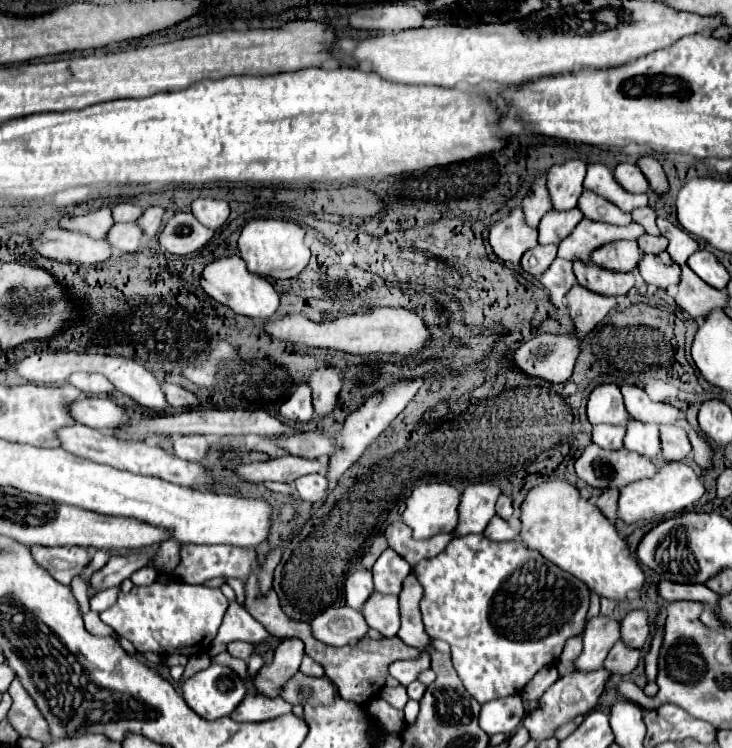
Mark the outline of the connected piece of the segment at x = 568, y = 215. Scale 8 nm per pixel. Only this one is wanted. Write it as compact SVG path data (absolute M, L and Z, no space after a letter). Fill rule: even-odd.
M572 208L568 212L550 210L540 220L538 242L540 244L560 244L560 238L566 238L582 218L584 218L584 214L580 214L578 208Z

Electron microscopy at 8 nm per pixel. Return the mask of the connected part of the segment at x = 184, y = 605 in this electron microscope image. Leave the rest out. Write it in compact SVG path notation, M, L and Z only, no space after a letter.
M158 582L150 586L134 586L128 594L120 592L116 604L100 614L102 622L112 626L122 638L128 638L138 652L158 652L194 656L208 652L212 640L218 634L224 612L228 608L226 596L218 588L192 586L184 582L172 582L162 586Z

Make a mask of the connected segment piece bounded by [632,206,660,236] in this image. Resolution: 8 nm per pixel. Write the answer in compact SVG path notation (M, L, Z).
M650 206L632 210L632 220L638 222L638 224L642 224L648 234L656 234L656 236L660 234L658 228L656 228L656 212L654 212Z

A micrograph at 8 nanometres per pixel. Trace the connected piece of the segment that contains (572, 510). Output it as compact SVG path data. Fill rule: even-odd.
M552 480L532 488L522 504L520 520L520 538L530 550L538 550L552 564L580 578L590 592L596 592L600 598L620 602L642 590L646 576L638 566L638 560L618 536L614 524L606 520L594 504L588 504L572 484Z

